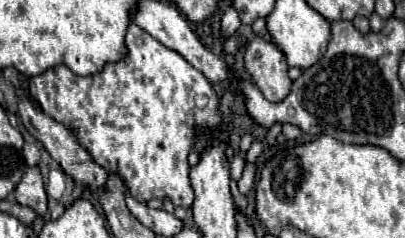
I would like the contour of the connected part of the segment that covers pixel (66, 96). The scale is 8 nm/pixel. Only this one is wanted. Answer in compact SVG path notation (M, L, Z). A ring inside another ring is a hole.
M129 24L125 44L129 54L121 62L105 66L101 74L77 76L69 72L67 66L55 66L35 76L35 82L31 78L29 92L45 114L69 128L75 128L79 144L87 148L87 152L101 168L121 176L123 180L127 178L131 196L137 202L149 202L151 198L169 198L175 206L189 208L189 198L193 198L193 190L189 184L191 167L188 156L195 138L201 132L213 132L223 128L219 98L211 82L199 70L195 70L185 58L181 58L181 54L169 50L151 34L145 34L145 30L141 30L137 24Z

